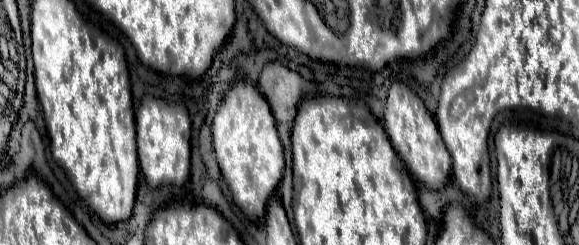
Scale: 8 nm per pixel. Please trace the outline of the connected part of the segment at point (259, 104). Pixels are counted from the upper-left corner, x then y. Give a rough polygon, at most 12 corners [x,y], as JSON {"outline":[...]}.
{"outline":[[238,81],[212,143],[234,203],[264,217],[284,173],[272,111]]}

